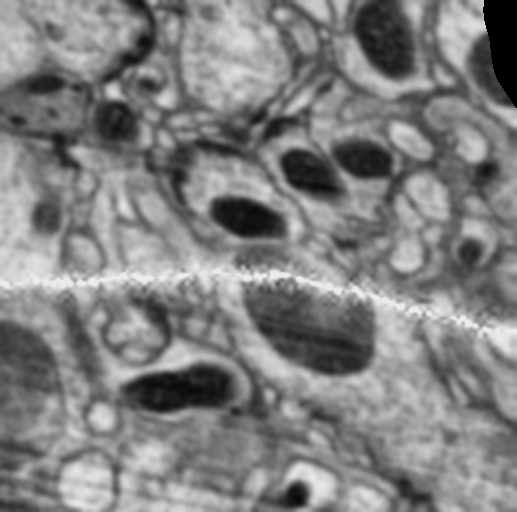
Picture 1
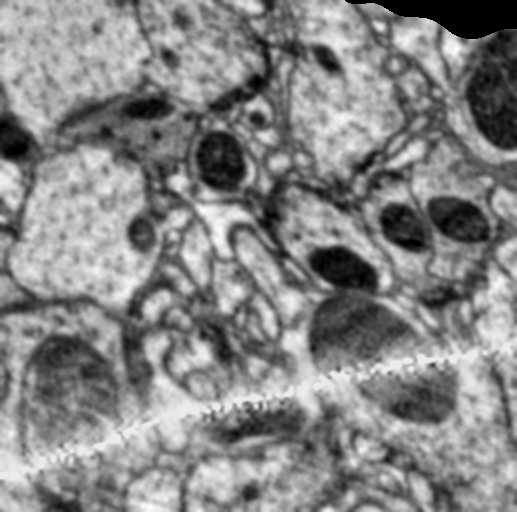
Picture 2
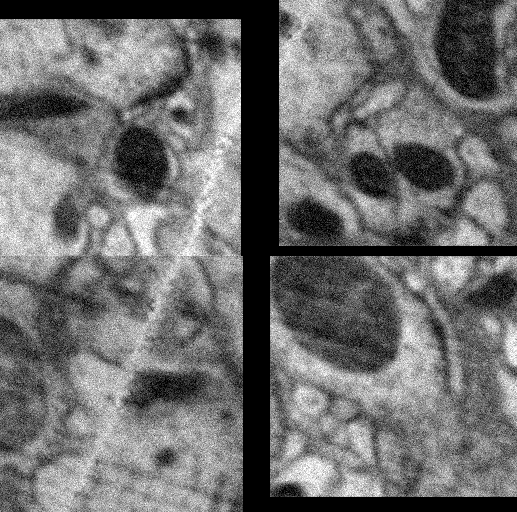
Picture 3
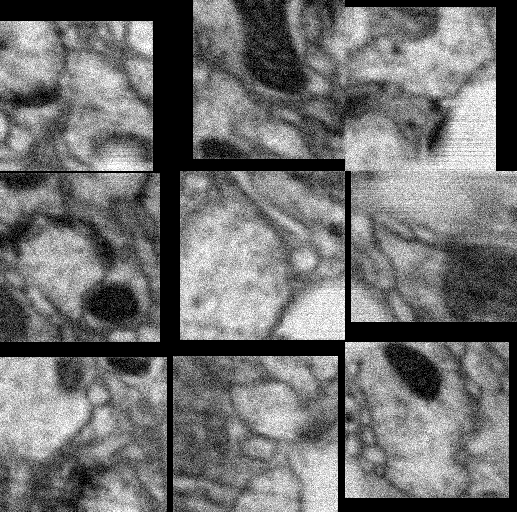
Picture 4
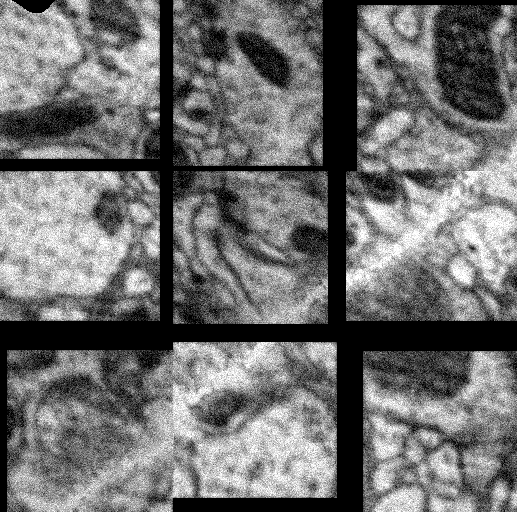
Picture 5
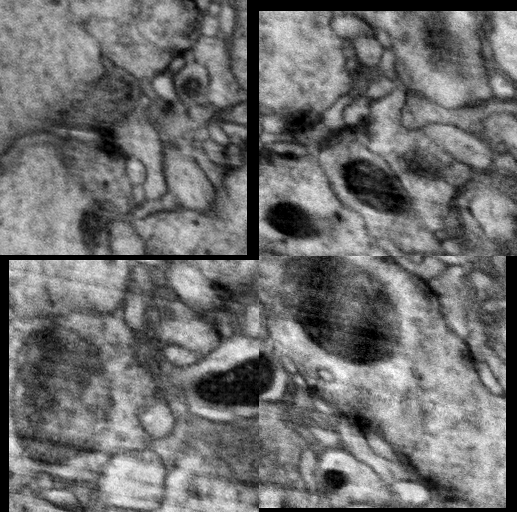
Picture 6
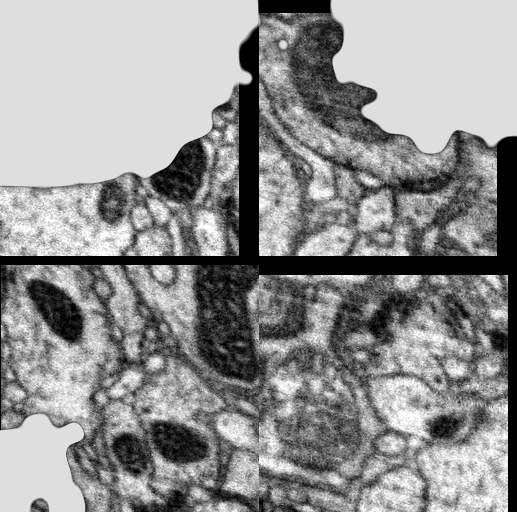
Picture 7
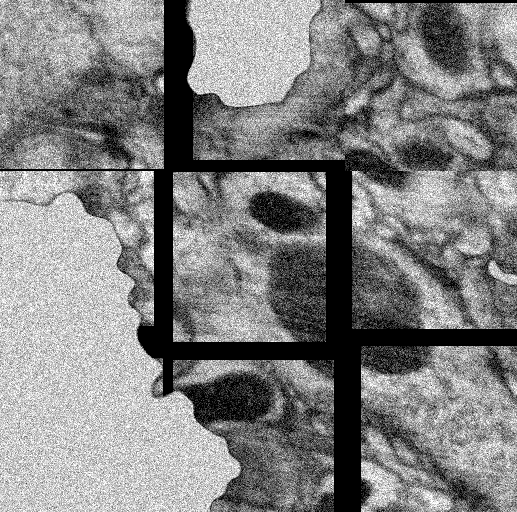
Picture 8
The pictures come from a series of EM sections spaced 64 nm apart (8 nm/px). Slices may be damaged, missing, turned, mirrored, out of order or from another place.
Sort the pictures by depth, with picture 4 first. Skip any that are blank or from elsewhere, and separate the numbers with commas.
4, 7, 5, 3, 2, 1, 8, 6

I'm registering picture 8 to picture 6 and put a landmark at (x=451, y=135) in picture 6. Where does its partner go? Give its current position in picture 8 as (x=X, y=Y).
(x=451, y=127)

